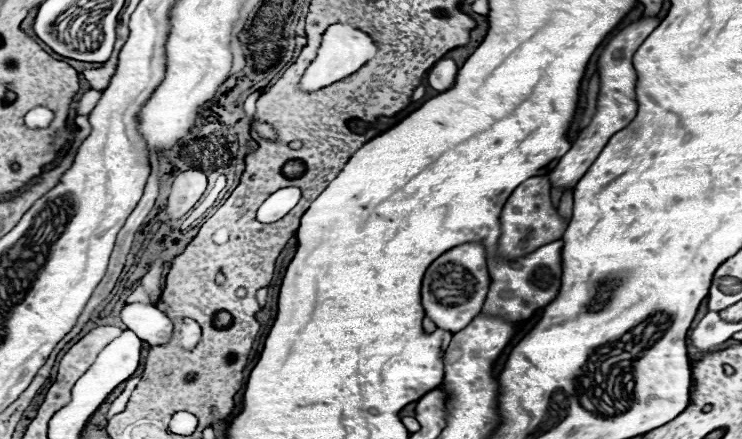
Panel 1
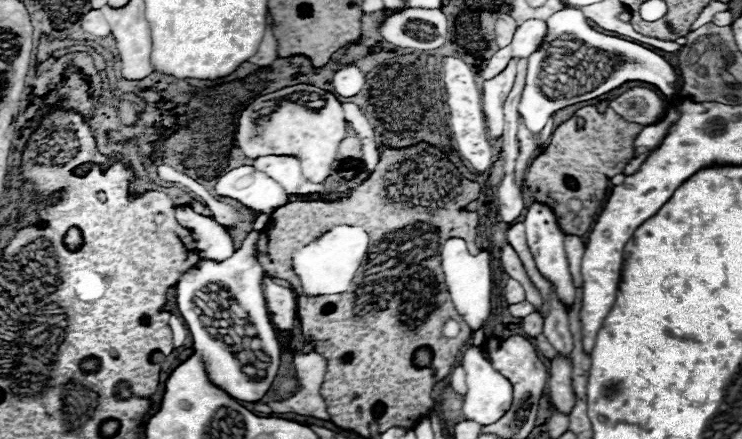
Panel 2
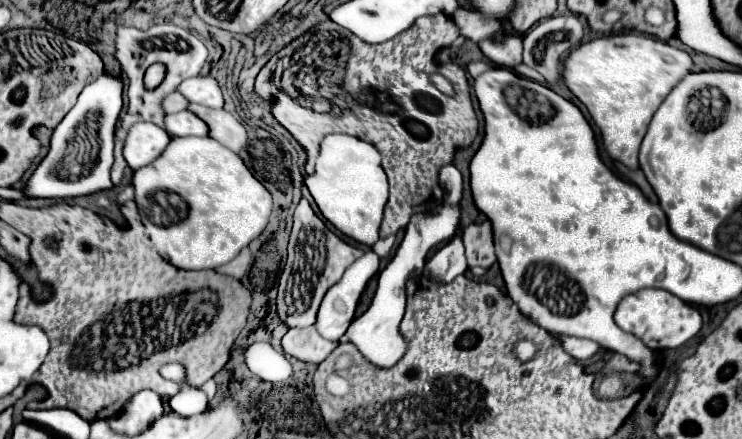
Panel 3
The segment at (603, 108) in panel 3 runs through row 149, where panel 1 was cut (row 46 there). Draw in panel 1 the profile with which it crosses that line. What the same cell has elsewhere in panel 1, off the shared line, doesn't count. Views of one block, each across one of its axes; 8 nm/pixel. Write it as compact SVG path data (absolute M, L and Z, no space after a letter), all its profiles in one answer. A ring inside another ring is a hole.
M650 16L650 18L640 18L632 24L628 24L626 28L622 28L602 50L600 58L598 58L598 72L600 72L600 92L598 92L598 106L596 106L596 114L592 116L590 124L586 128L582 128L576 136L576 140L572 142L570 152L566 152L558 166L550 172L550 182L556 188L572 188L580 176L584 176L584 172L592 166L592 162L596 160L596 156L602 152L602 148L608 144L610 136L620 132L622 128L626 128L634 116L636 116L636 70L632 66L632 56L636 52L636 48L648 38L648 34L652 34L656 28L660 26L660 18L658 16Z

